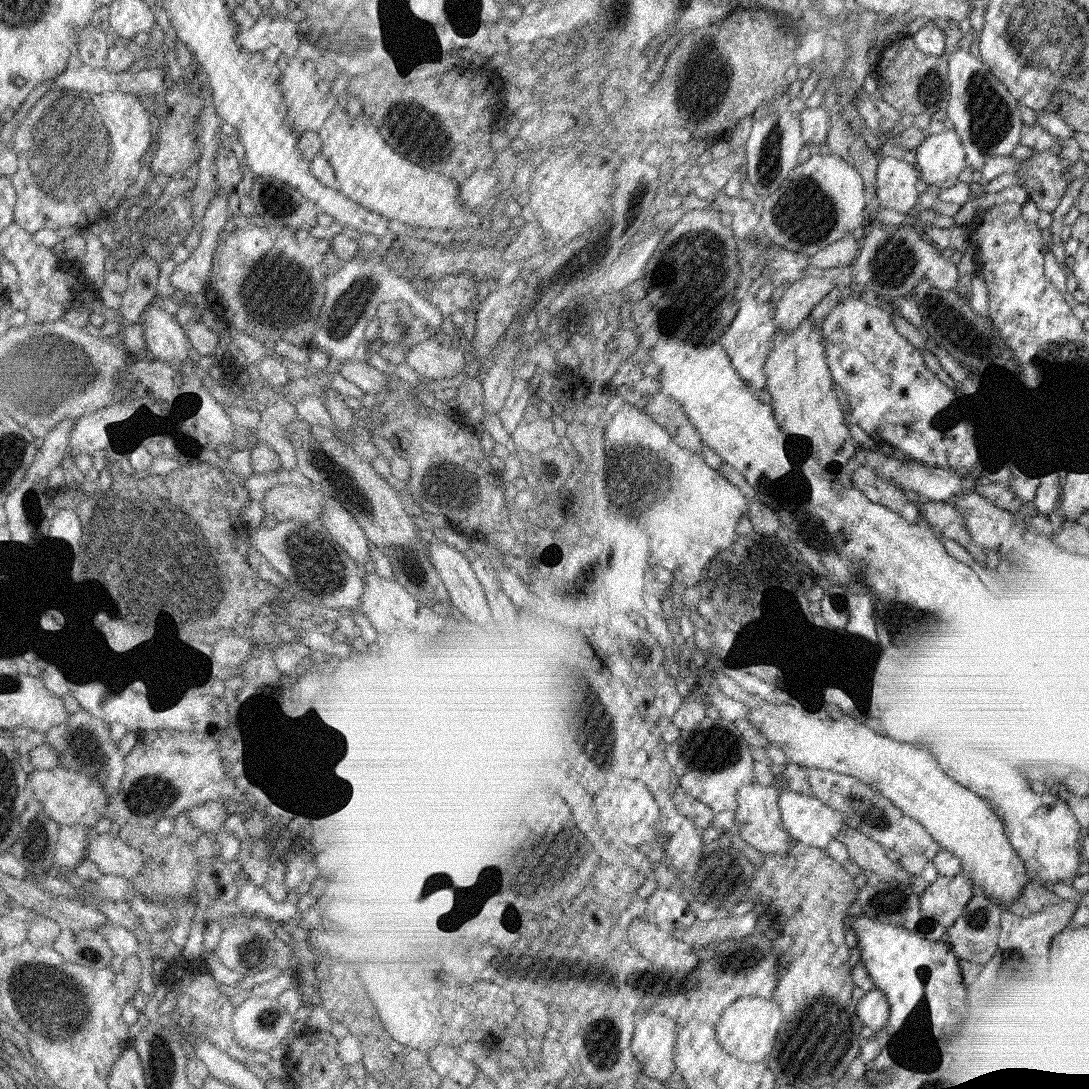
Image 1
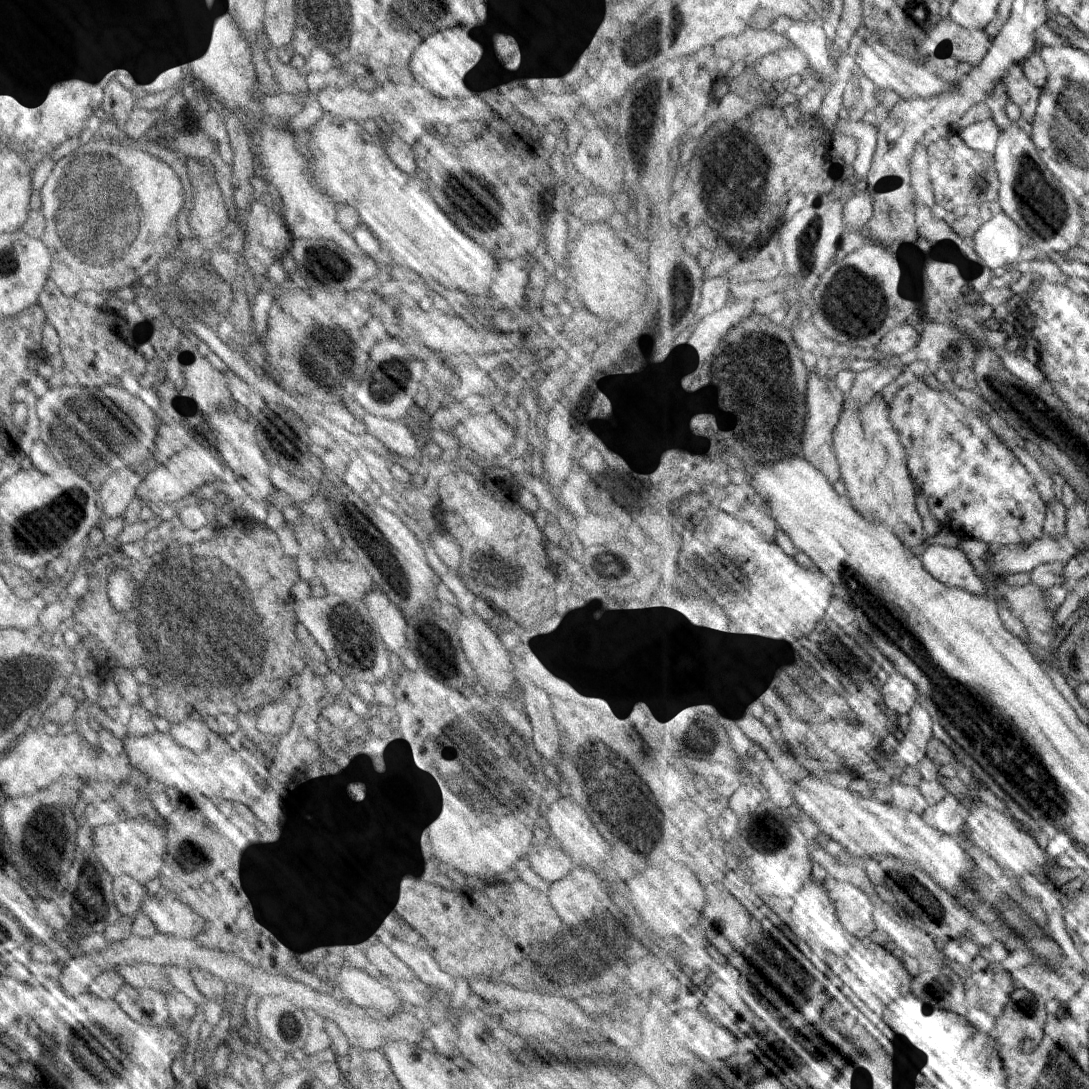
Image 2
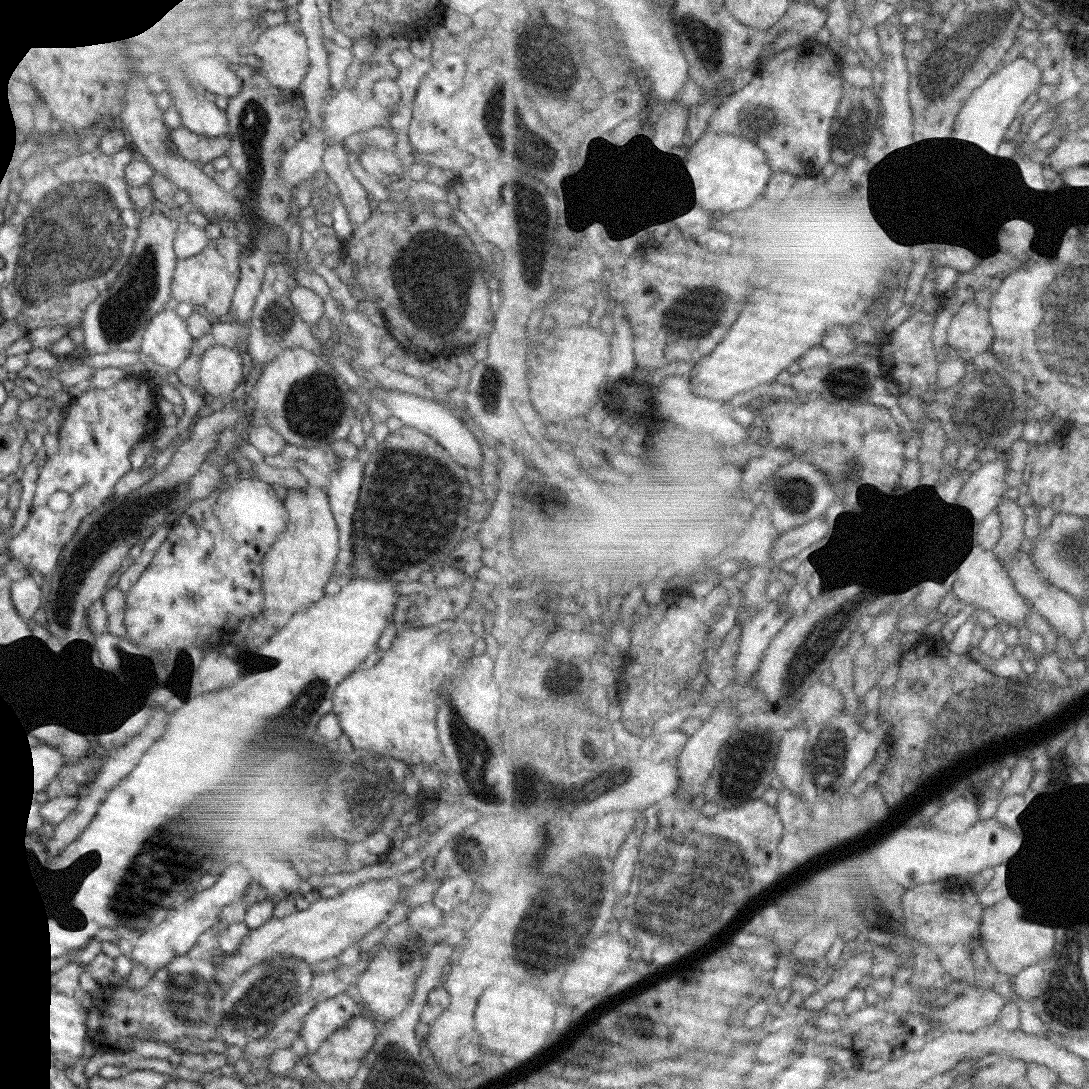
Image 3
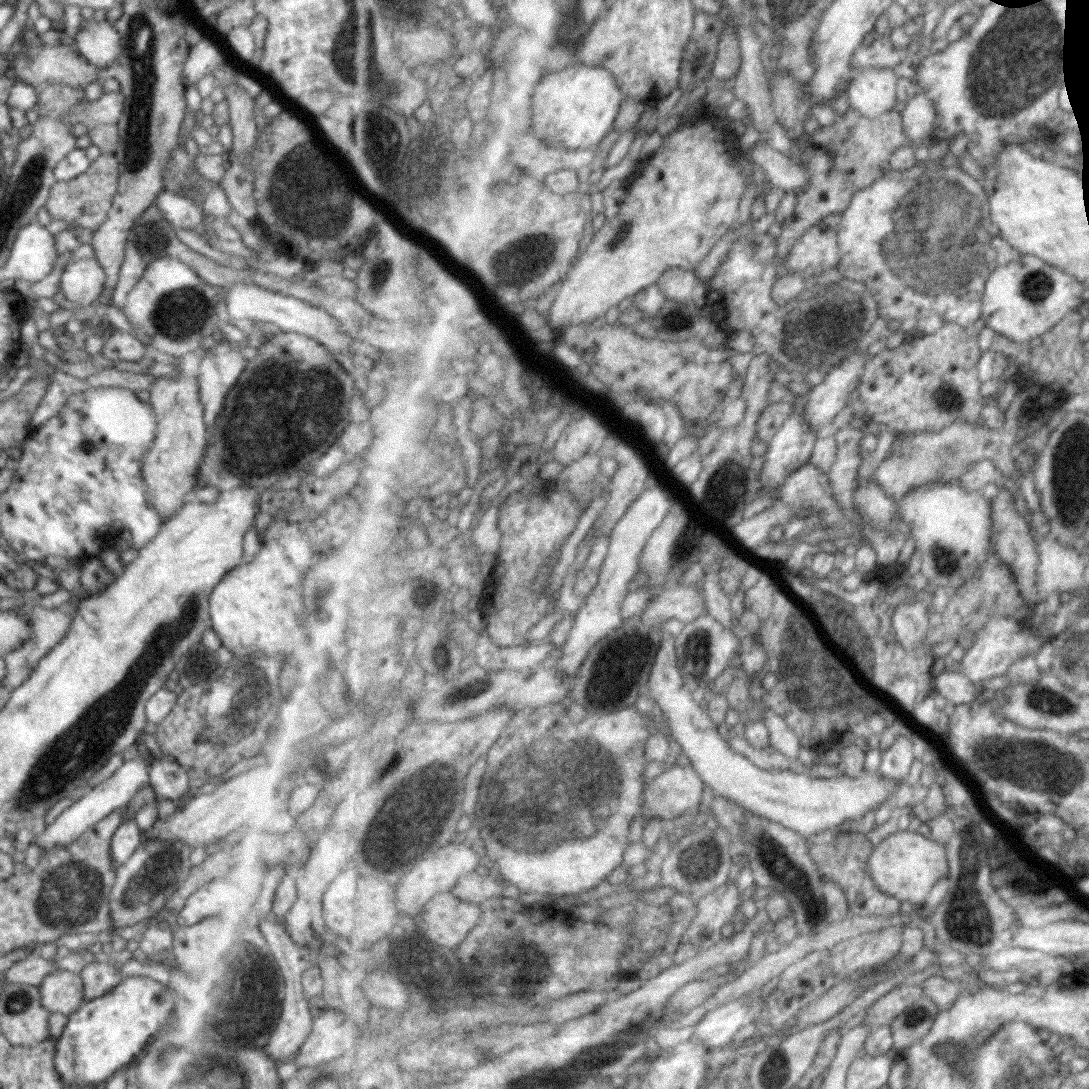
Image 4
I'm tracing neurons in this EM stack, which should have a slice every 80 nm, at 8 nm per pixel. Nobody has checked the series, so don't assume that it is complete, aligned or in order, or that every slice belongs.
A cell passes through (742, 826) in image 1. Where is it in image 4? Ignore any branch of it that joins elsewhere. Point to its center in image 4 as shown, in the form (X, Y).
(197, 948)

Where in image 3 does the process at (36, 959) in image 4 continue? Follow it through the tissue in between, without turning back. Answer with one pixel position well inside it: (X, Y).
(146, 1083)

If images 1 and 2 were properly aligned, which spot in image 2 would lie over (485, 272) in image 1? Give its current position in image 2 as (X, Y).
(539, 353)

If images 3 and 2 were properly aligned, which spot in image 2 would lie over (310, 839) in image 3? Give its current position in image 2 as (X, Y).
(860, 727)

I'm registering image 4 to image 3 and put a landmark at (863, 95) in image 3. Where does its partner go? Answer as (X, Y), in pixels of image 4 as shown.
(710, 18)

